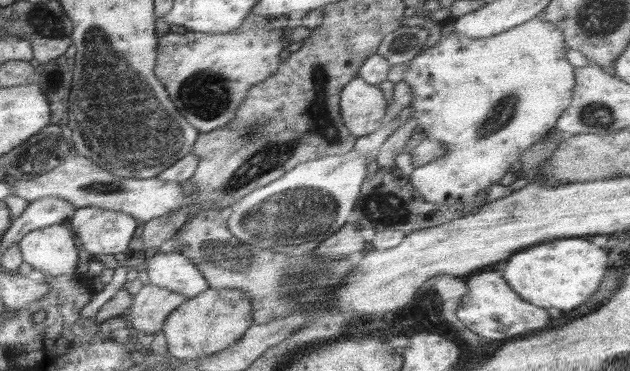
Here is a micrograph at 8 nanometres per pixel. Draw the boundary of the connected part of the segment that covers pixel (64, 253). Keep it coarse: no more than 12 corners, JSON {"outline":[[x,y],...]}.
{"outline":[[63,223],[28,232],[17,245],[34,275],[77,270],[79,249]]}

